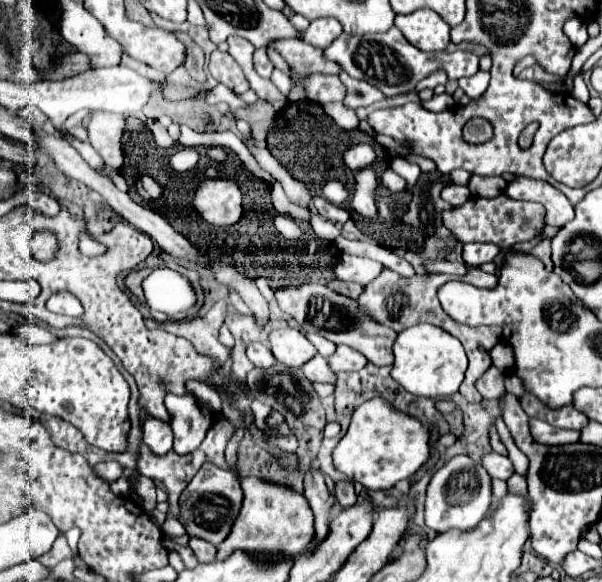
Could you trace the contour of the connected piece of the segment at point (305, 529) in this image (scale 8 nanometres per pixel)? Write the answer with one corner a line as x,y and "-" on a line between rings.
239,477
239,481
243,489
243,505
229,537
219,545
217,559
223,561
237,549
269,557
285,551
295,557
313,541
313,511
301,493
261,477

